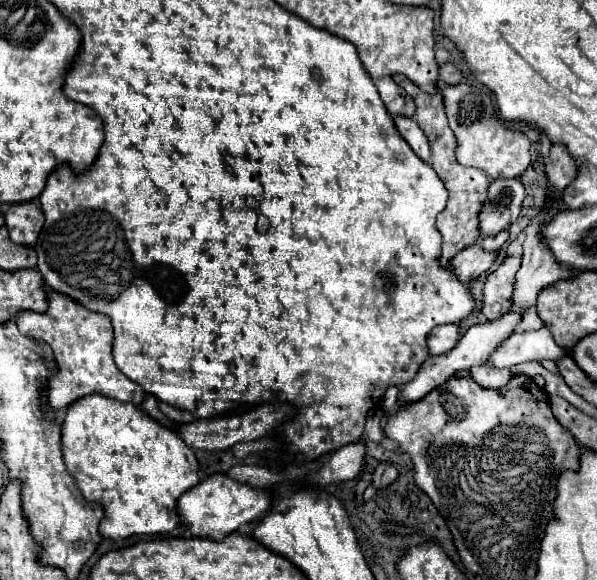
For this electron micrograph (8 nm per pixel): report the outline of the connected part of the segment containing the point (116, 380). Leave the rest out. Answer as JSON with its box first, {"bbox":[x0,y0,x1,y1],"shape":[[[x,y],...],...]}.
{"bbox":[16,291,144,409],"shape":[[[48,291],[48,311],[46,313],[28,313],[22,311],[16,317],[18,329],[26,333],[26,337],[34,337],[34,341],[46,341],[52,347],[54,359],[58,363],[56,375],[50,377],[50,393],[48,403],[52,409],[64,409],[78,401],[80,397],[100,393],[110,399],[130,401],[134,405],[142,405],[144,389],[130,381],[122,371],[116,369],[112,359],[112,339],[114,329],[110,317],[102,313],[92,313],[84,309],[80,303],[72,301],[66,295],[56,291]]]}

